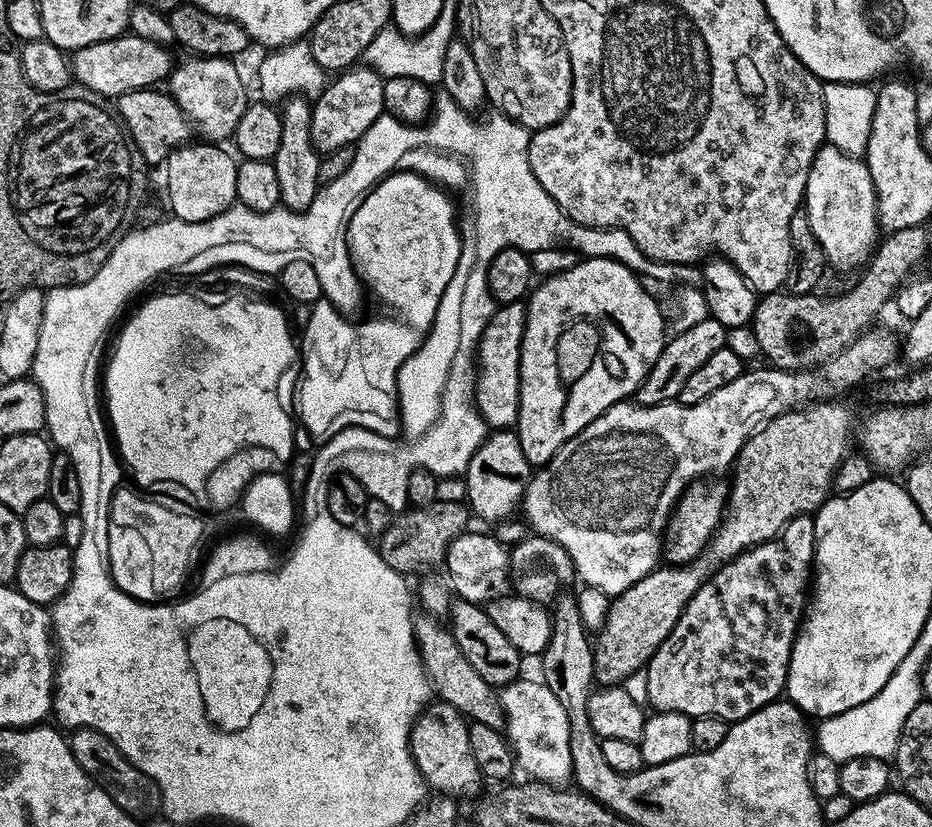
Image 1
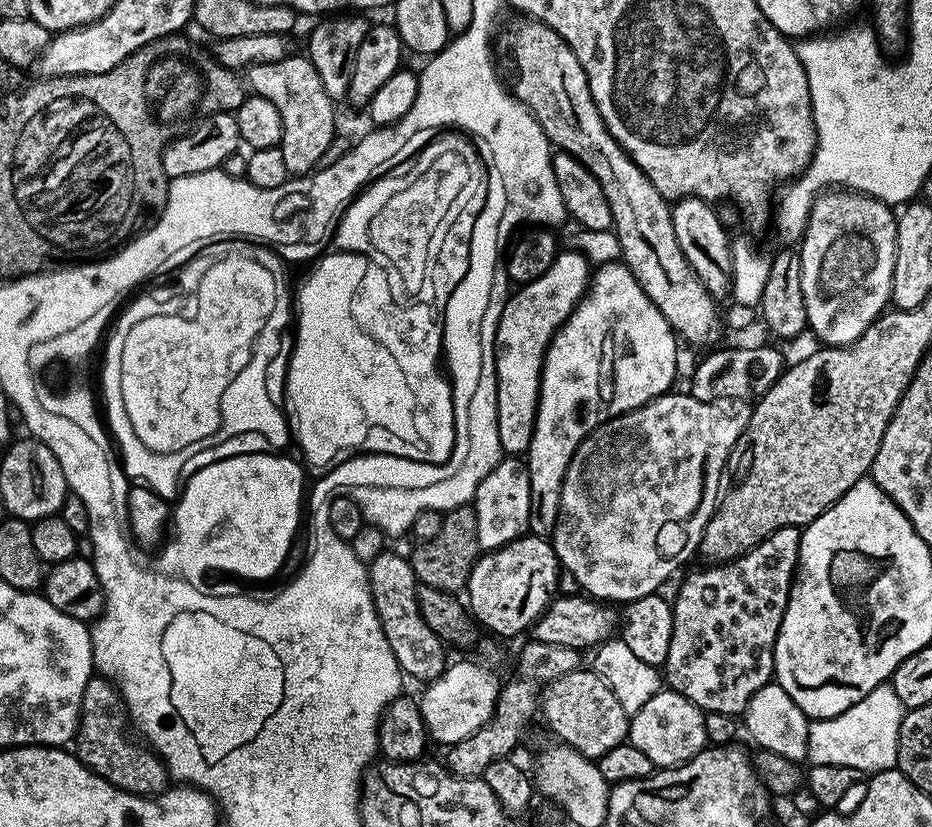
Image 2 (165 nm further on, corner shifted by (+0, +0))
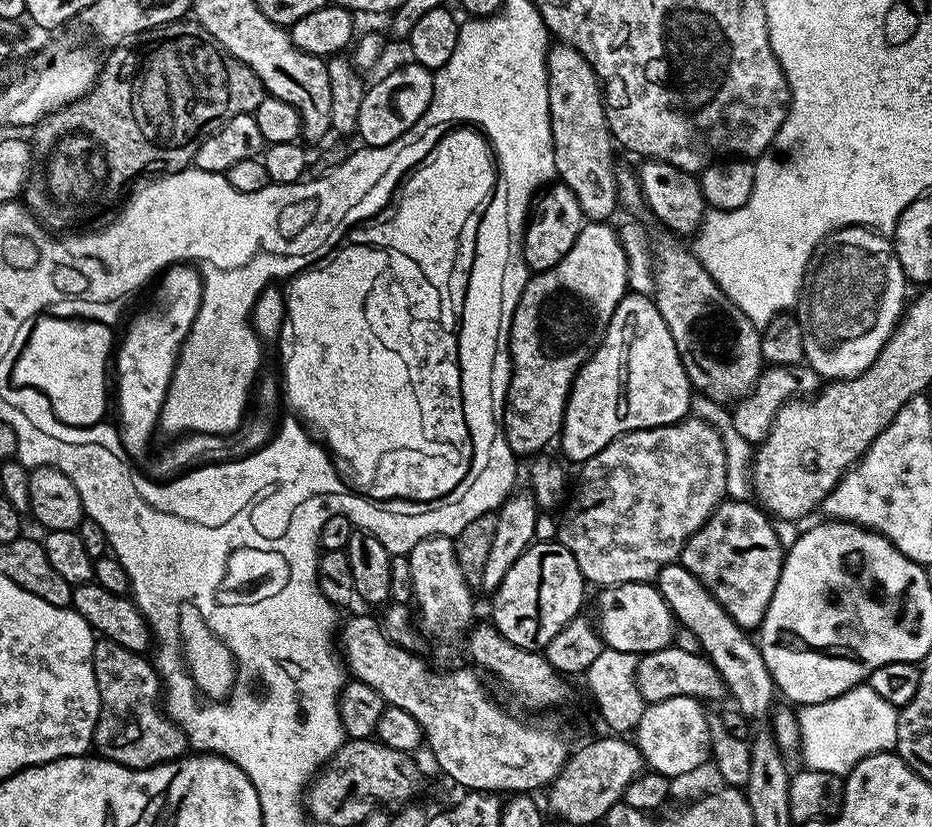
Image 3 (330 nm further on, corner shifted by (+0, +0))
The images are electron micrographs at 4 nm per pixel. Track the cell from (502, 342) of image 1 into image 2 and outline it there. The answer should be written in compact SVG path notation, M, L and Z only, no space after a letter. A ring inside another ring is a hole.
M560 250L556 253L556 261L542 274L542 278L534 278L534 282L519 285L509 295L506 306L502 310L502 318L498 318L496 332L496 389L498 390L498 414L496 415L498 445L501 453L512 458L525 455L530 446L530 438L534 434L536 411L540 401L540 379L544 369L544 355L556 331L570 318L570 314L578 307L590 283L590 263L583 253L573 250Z

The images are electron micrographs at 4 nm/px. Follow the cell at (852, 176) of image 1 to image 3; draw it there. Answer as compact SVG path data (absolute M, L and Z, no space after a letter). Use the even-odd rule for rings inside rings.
M840 228L831 232L814 250L804 275L804 287L794 309L802 326L804 359L825 381L849 380L875 362L882 346L891 338L906 308L906 277L896 257L893 241L870 228Z

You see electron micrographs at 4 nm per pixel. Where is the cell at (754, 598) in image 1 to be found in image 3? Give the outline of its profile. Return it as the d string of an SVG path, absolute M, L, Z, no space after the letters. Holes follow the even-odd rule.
M728 498L713 510L712 517L688 539L680 552L679 563L684 564L686 570L690 570L690 574L694 574L707 586L711 596L724 607L730 618L734 618L739 628L756 630L764 621L764 615L770 606L770 598L774 598L785 555L785 545L781 544L769 513L748 500Z

